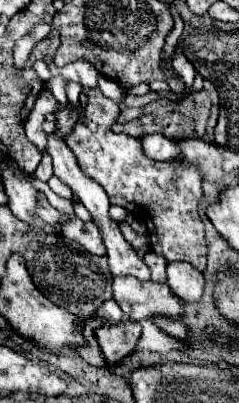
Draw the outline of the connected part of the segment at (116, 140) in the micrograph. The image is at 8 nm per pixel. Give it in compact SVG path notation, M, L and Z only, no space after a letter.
M98 88L84 92L88 96L86 114L66 138L66 144L78 158L82 172L90 174L94 180L100 180L100 186L106 190L111 204L122 206L130 212L142 212L144 216L148 214L148 232L156 233L148 235L153 252L162 254L167 262L184 260L196 270L204 272L206 240L204 224L198 216L198 204L202 200L200 174L194 166L188 166L178 172L178 182L174 182L174 162L154 162L142 154L140 140L110 130L114 120L120 116L120 106L102 96Z

